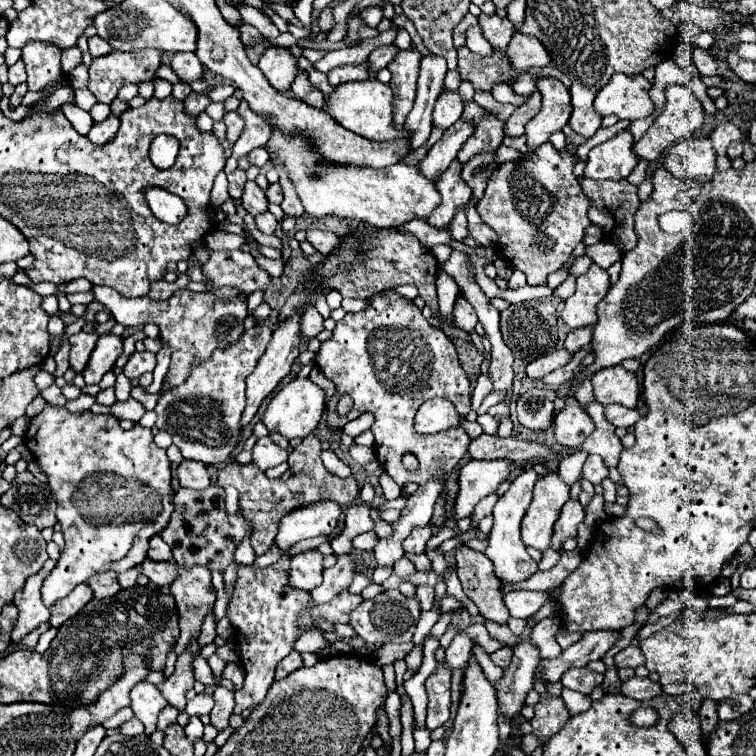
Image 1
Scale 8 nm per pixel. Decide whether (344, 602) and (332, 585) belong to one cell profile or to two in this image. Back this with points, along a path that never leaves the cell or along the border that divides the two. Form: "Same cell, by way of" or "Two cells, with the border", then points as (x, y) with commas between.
Two cells, with the border (312, 607), (328, 603), (329, 601), (331, 601), (331, 599), (333, 599), (333, 597), (339, 595), (341, 591), (348, 589)

